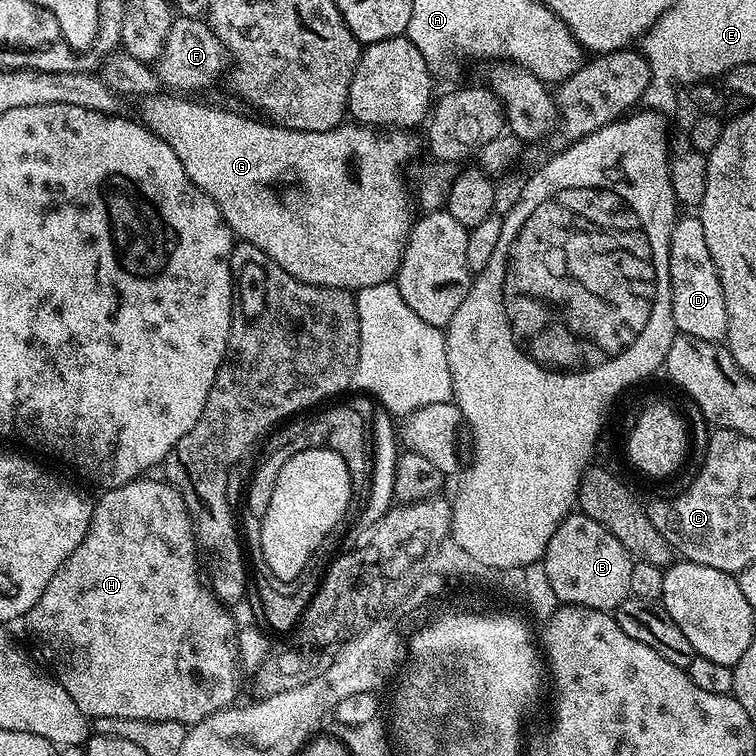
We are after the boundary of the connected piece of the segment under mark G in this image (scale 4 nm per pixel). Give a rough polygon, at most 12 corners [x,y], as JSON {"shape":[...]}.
{"shape":[[170,94],[142,123],[303,284],[395,277],[411,135]]}

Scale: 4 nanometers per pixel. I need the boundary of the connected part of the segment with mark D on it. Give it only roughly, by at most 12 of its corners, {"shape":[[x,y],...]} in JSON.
{"shape":[[699,215],[670,234],[677,333],[720,342],[726,298]]}

